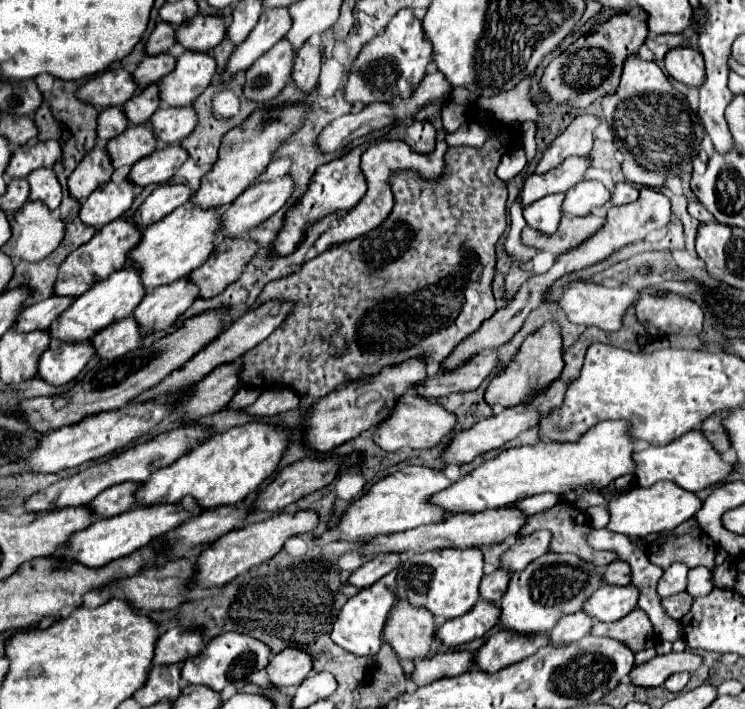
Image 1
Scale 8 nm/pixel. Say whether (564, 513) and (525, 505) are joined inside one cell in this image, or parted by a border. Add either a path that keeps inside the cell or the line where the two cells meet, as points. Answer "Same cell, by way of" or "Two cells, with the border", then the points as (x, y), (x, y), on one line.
Two cells, with the border (527, 517), (550, 510), (552, 506), (560, 502)

